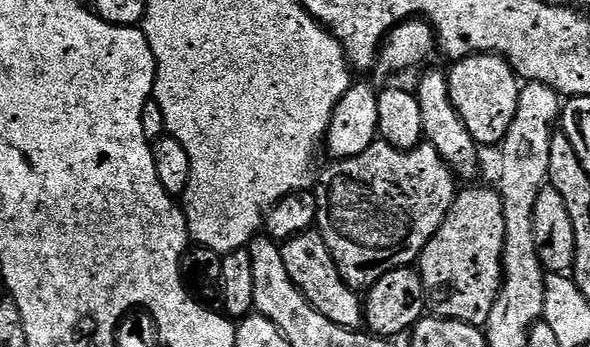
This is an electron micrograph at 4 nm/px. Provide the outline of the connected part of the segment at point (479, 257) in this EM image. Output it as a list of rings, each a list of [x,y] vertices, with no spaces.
[[[464,188],[457,193],[446,220],[420,253],[418,273],[435,317],[483,327],[500,297],[504,280],[506,216],[504,200],[495,189],[472,189],[476,188]]]

